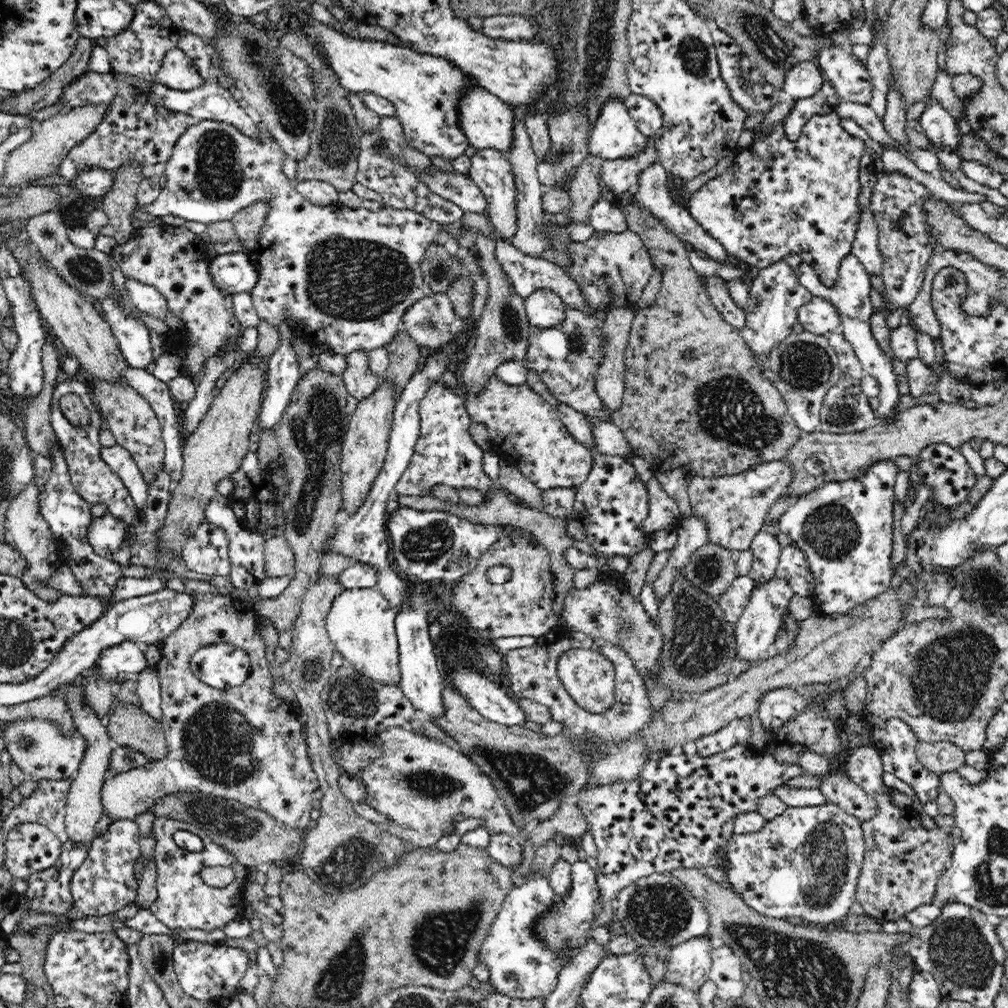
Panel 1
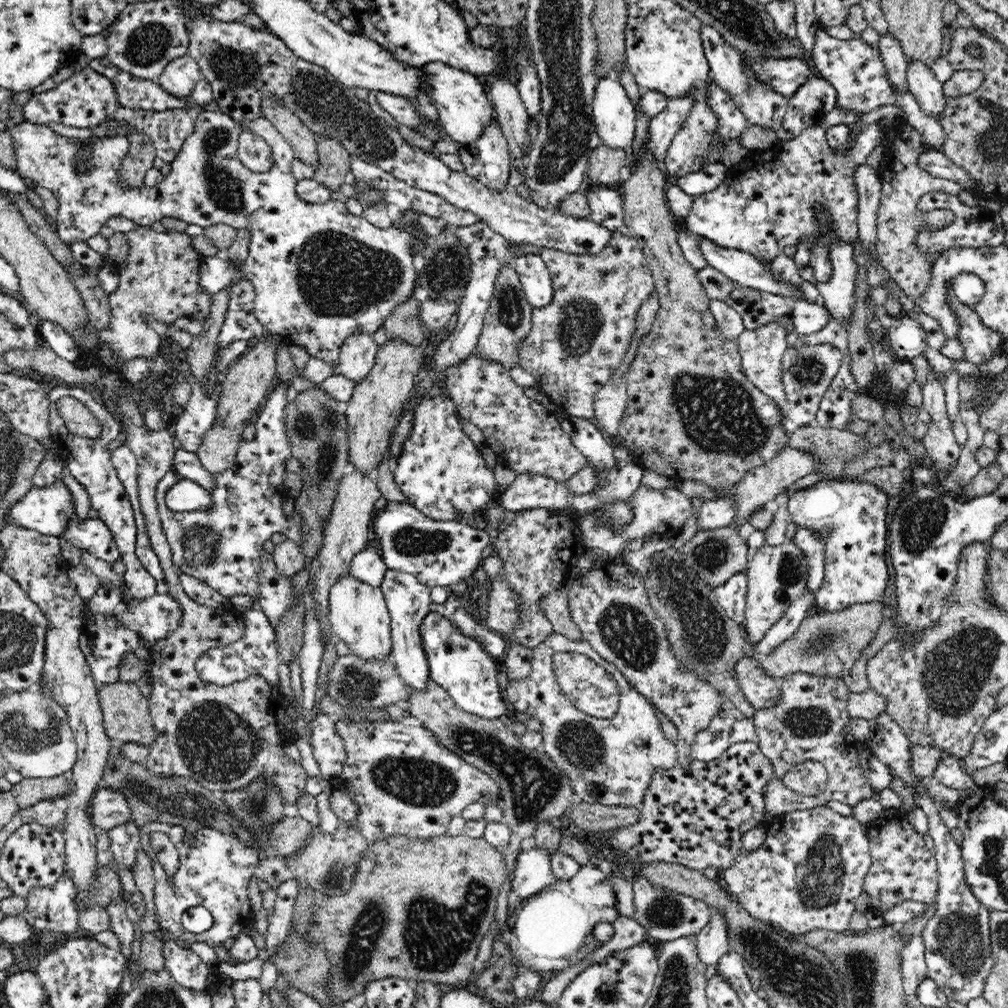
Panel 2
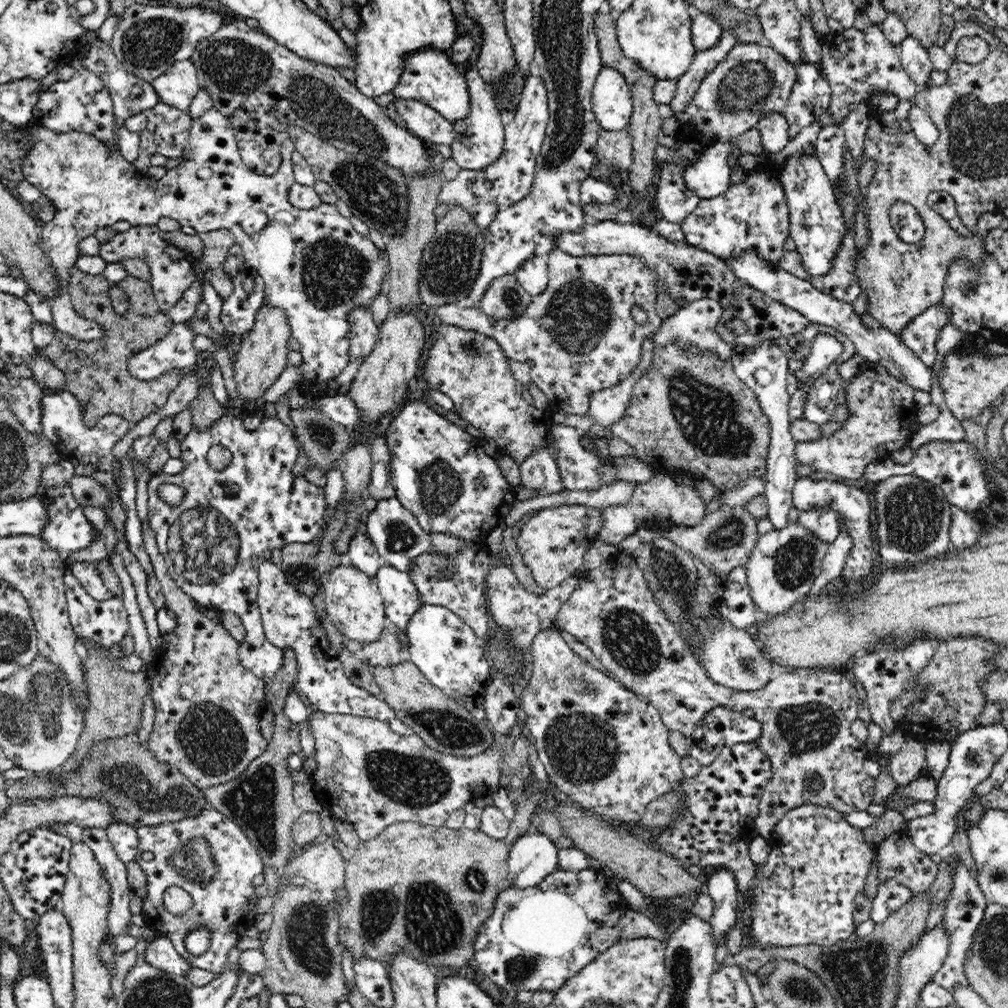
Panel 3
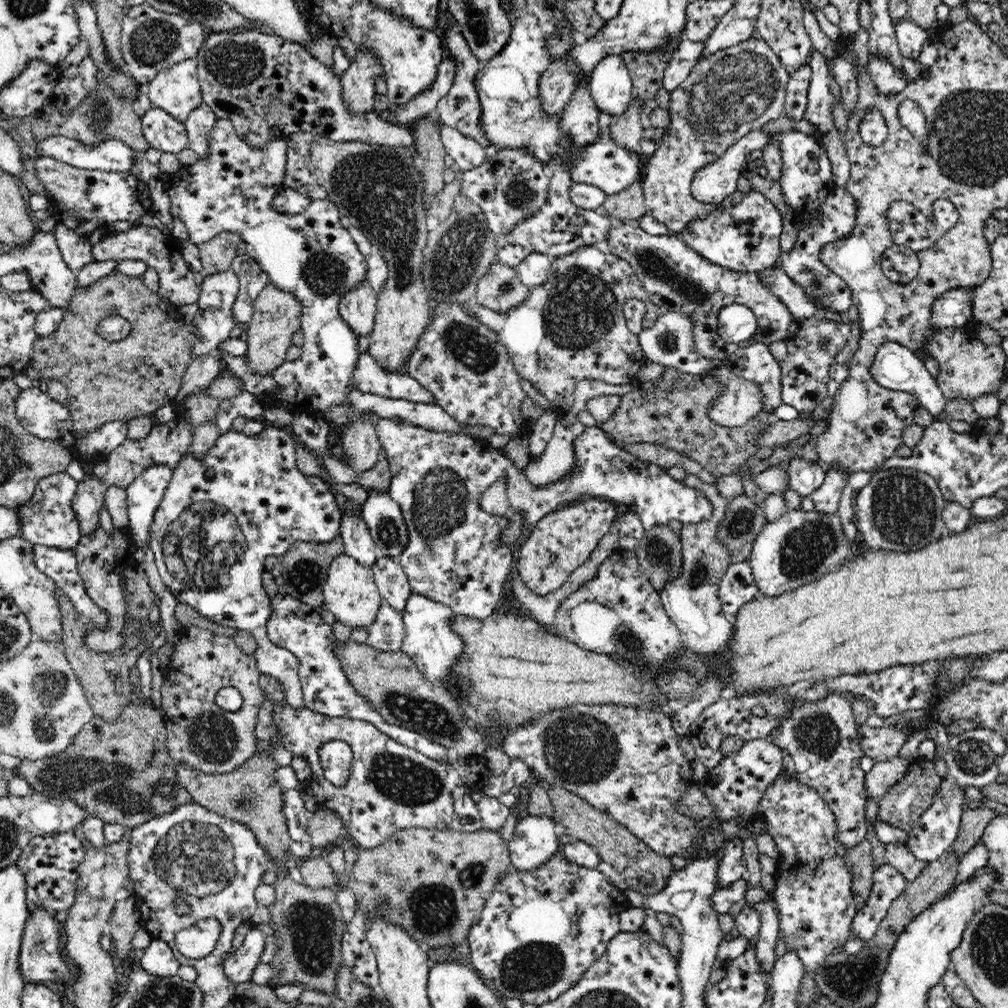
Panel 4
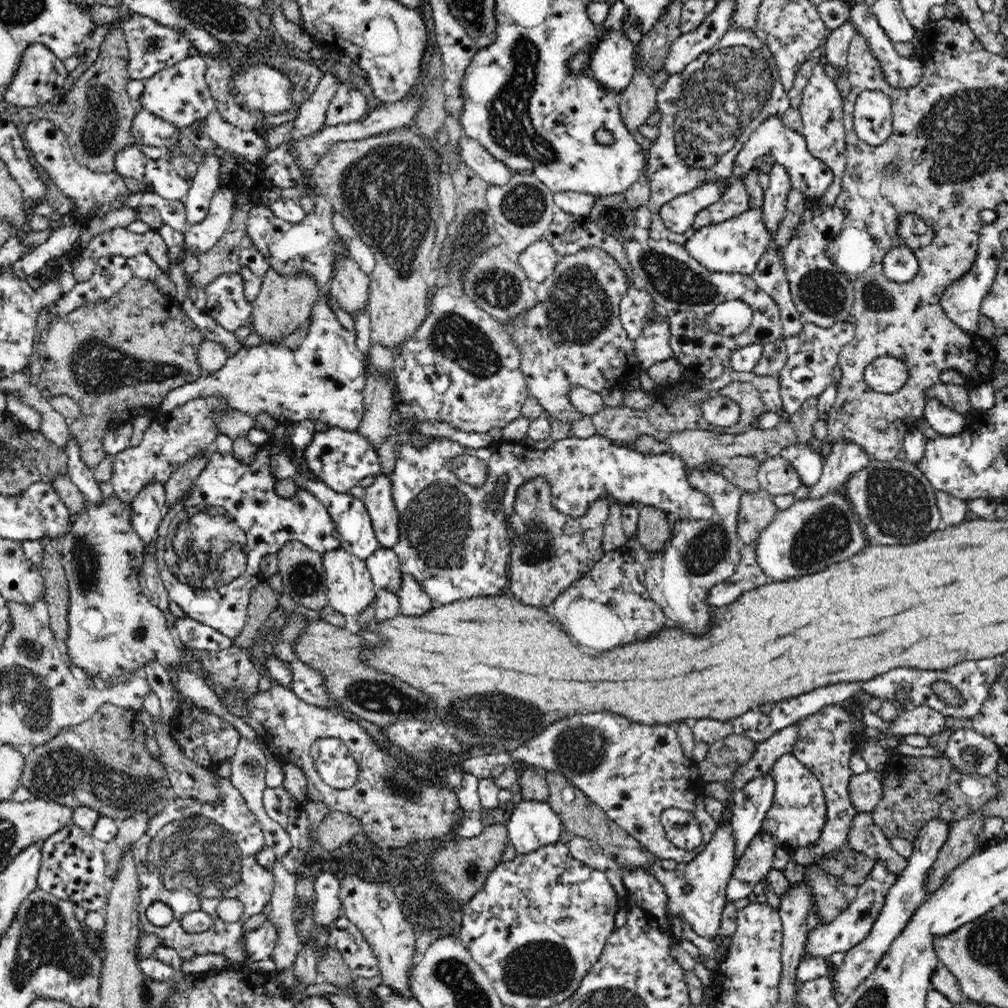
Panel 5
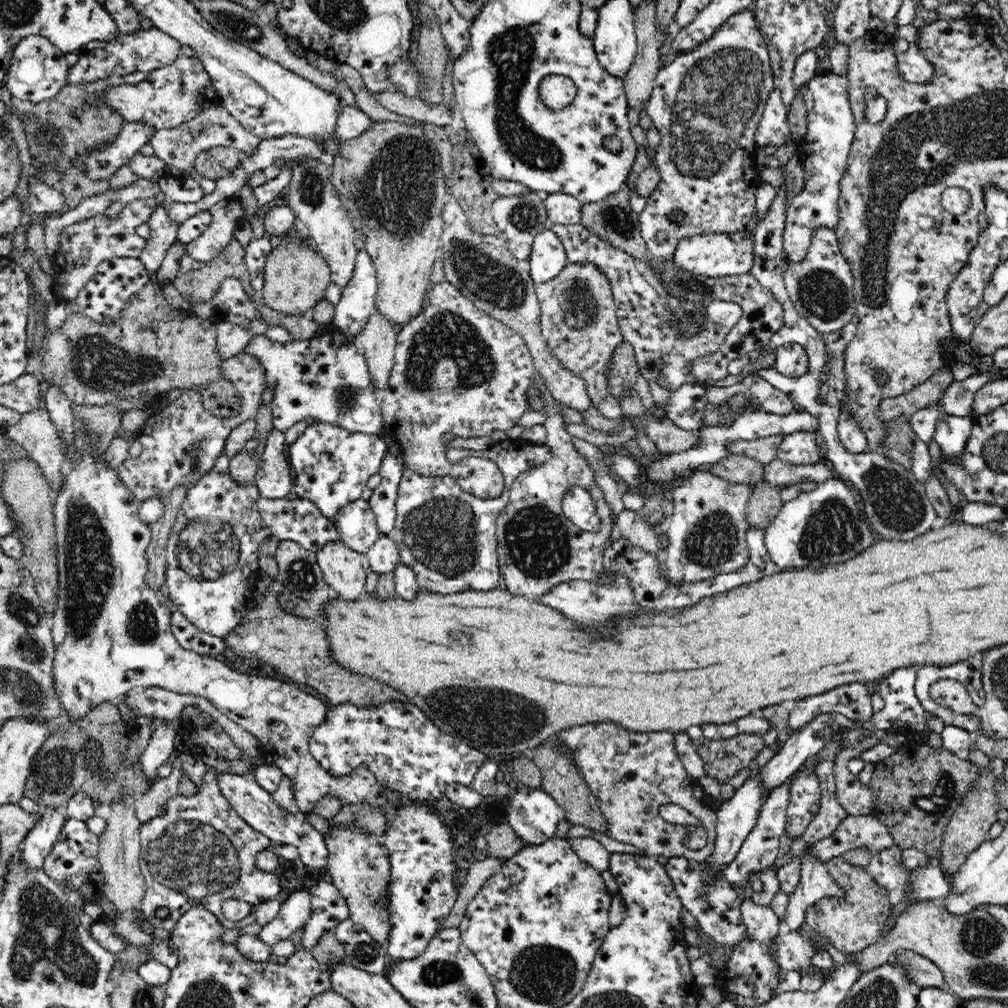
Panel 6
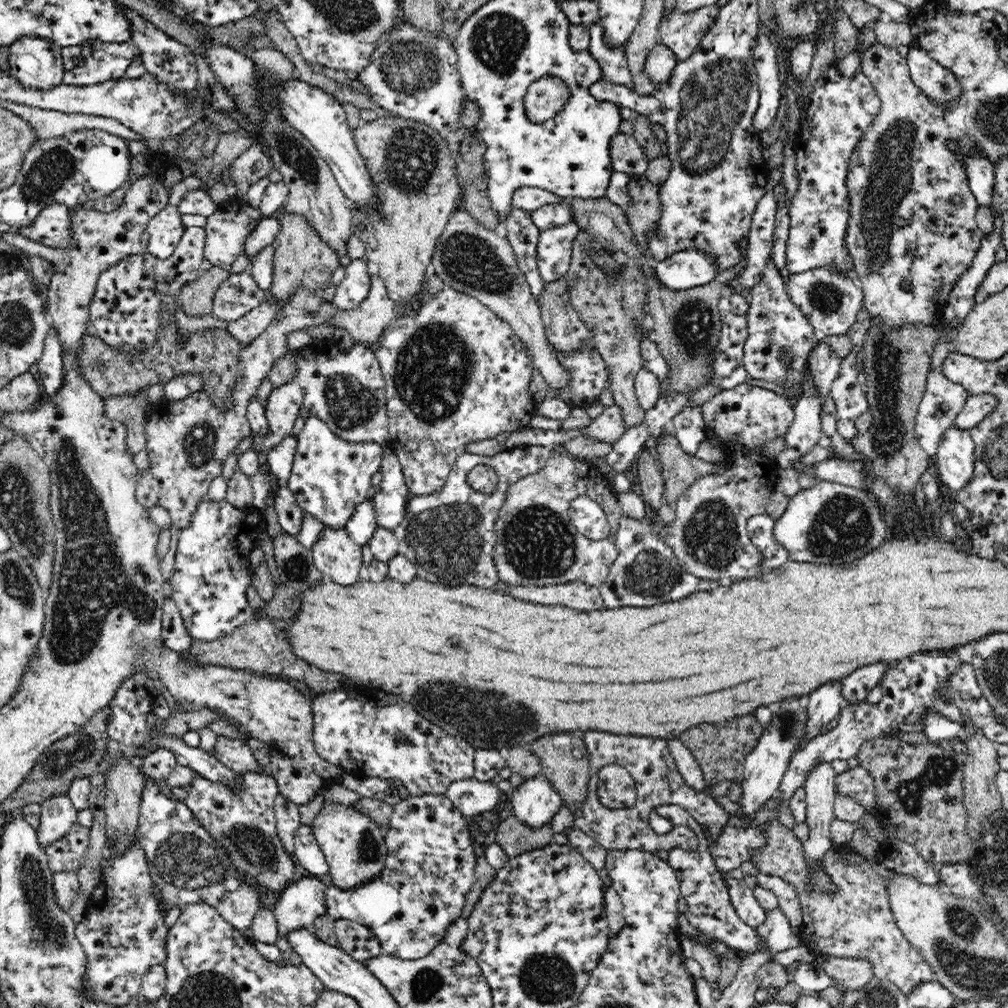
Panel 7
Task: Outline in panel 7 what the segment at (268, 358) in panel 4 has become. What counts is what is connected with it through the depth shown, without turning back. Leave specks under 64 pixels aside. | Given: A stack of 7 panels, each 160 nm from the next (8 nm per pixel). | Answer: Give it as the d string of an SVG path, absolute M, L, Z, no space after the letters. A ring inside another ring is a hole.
M289 213L282 218L280 227L274 248L275 256L269 288L275 300L282 304L294 298L298 290L319 293L326 286L331 285L333 273L340 266L339 258L334 251L324 245L319 235L300 215Z

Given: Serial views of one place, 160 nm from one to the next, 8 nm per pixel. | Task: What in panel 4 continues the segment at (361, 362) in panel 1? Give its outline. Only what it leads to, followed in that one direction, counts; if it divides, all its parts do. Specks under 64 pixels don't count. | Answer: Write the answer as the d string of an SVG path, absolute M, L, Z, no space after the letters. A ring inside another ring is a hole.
M367 281L341 298L339 313L358 338L374 332L376 312L377 296Z

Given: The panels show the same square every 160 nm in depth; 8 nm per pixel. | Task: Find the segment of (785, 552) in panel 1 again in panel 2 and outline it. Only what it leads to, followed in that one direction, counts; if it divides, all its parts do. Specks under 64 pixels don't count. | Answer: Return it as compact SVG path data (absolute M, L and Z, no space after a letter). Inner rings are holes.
M798 526L792 544L796 545L802 554L806 555L806 565L808 565L806 590L816 592L824 580L823 542L813 532Z

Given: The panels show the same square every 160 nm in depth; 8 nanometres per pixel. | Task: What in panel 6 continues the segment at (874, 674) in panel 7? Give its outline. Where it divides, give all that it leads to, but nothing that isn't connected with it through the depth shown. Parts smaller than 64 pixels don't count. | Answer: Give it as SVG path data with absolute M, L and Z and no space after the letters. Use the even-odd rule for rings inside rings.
M862 682L846 684L825 694L794 702L788 728L798 732L810 723L814 716L840 713L852 721L866 722L874 714L868 686Z

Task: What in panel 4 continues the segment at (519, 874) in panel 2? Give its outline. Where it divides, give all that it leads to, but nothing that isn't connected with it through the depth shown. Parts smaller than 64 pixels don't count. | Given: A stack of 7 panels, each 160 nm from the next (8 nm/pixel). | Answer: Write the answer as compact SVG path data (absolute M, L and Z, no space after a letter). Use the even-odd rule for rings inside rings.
M528 815L516 824L509 842L511 870L532 872L546 864L559 852L553 818Z

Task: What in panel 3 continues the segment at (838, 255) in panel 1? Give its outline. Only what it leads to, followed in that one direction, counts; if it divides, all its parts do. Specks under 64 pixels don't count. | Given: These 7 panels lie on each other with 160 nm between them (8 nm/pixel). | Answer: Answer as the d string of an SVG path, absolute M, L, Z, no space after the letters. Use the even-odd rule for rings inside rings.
M767 159L766 165L757 165L752 170L749 170L745 174L745 179L740 182L740 184L733 184L734 188L727 187L727 192L725 194L719 195L717 198L710 199L702 199L698 204L698 207L693 211L688 218L686 218L685 222L682 222L682 231L684 231L684 235L686 236L687 245L699 248L700 250L709 252L713 256L720 258L722 260L736 258L736 256L740 256L744 254L744 252L754 251L756 255L761 260L764 260L768 264L776 264L776 262L780 261L782 254L784 252L784 244L786 244L786 240L789 238L790 234L790 210L788 209L788 203L786 203L786 195L784 195L784 189L782 189L782 185L780 180L778 180L778 172L776 172L776 166L768 166L770 159Z

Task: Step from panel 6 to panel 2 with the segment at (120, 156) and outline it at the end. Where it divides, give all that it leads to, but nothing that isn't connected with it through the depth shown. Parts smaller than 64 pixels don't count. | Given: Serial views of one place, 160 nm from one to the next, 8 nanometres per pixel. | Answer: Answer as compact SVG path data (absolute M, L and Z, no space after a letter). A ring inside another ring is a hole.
M119 103L118 110L114 112L114 116L108 121L111 121L112 119L114 119L114 121L118 120L122 121L122 123L128 123L128 125L132 127L132 132L130 132L130 134L144 133L150 136L154 149L156 149L156 156L161 158L165 163L170 163L174 160L175 155L178 154L178 151L182 148L182 144L184 140L186 140L187 135L192 134L195 127L195 114L191 112L187 113L184 109L178 108L166 109L163 111L147 111L144 109L126 108Z

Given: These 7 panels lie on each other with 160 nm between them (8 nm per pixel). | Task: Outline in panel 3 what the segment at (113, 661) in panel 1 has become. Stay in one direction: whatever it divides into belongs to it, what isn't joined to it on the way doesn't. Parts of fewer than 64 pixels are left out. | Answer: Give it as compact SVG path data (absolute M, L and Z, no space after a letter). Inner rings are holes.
M64 558L62 562L65 569L67 609L69 610L69 619L71 620L73 631L80 639L92 640L110 652L110 648L114 646L114 643L121 641L123 636L126 636L126 633L130 631L127 610L123 605L123 599L111 596L107 601L99 601L90 596L86 589L82 588L78 580L75 580L72 572L70 572L73 563L68 558Z

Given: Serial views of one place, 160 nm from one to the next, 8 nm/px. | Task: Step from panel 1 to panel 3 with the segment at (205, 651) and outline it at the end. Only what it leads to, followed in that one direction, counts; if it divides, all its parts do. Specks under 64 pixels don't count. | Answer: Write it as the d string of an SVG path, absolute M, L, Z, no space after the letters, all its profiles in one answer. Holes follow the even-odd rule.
M232 412L229 414L221 415L218 419L214 419L205 429L204 427L198 427L196 423L193 424L190 432L180 441L180 453L179 456L184 461L184 470L180 474L174 475L154 475L147 484L148 498L148 514L147 520L149 521L150 528L154 531L155 539L159 548L159 551L168 557L167 573L175 580L175 583L183 589L183 591L192 599L195 600L201 606L209 606L209 608L215 608L219 611L229 610L238 614L242 624L244 625L246 634L245 641L240 644L238 650L240 665L244 670L258 676L263 681L268 681L274 676L281 675L281 669L283 665L282 649L274 646L272 642L266 638L263 629L263 620L261 619L261 612L259 611L259 604L257 601L257 594L259 589L259 566L266 560L264 552L266 550L276 550L276 548L284 548L286 544L290 542L310 542L320 537L327 529L326 517L324 517L324 506L326 506L326 495L324 495L324 489L320 486L315 486L312 482L308 482L305 476L294 476L292 468L294 468L294 462L298 458L298 447L294 440L294 433L284 425L278 418L266 418L262 420L260 426L250 432L250 438L232 438L232 417L236 416ZM222 445L226 447L233 454L231 463L224 470L214 470L207 461L206 454L211 446ZM162 484L174 484L180 488L184 488L185 496L179 505L168 505L164 502L164 499L160 498L158 488Z

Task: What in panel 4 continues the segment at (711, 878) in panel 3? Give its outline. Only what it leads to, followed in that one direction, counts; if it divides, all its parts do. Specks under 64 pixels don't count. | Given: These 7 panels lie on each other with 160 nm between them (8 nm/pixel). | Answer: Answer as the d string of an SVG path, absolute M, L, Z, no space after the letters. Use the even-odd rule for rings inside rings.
M736 836L728 839L725 853L722 855L718 864L718 872L716 872L716 890L732 885L742 877L747 877L742 841Z

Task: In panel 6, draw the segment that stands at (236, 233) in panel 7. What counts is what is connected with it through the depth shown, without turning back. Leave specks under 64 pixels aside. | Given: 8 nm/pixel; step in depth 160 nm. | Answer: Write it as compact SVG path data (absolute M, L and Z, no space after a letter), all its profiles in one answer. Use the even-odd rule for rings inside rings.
M232 199L220 200L210 209L212 223L199 238L186 244L185 251L194 261L206 263L222 255L222 248L234 238L241 218L238 203Z

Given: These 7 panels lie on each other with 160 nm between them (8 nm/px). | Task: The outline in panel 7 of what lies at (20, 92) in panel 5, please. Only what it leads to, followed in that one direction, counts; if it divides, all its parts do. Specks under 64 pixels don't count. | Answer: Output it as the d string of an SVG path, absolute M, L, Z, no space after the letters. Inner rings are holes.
M38 35L20 37L9 46L8 66L10 76L25 88L54 89L63 83L65 62L61 55L61 47L56 43Z

